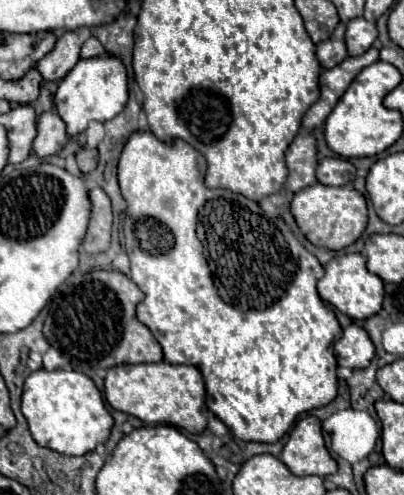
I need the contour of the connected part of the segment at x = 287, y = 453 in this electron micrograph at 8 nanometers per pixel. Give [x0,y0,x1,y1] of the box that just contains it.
[279,416,337,476]

